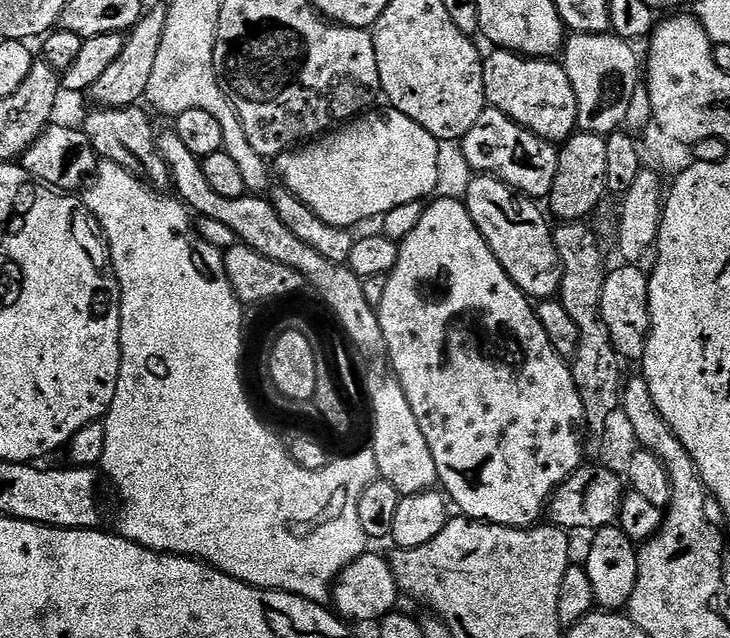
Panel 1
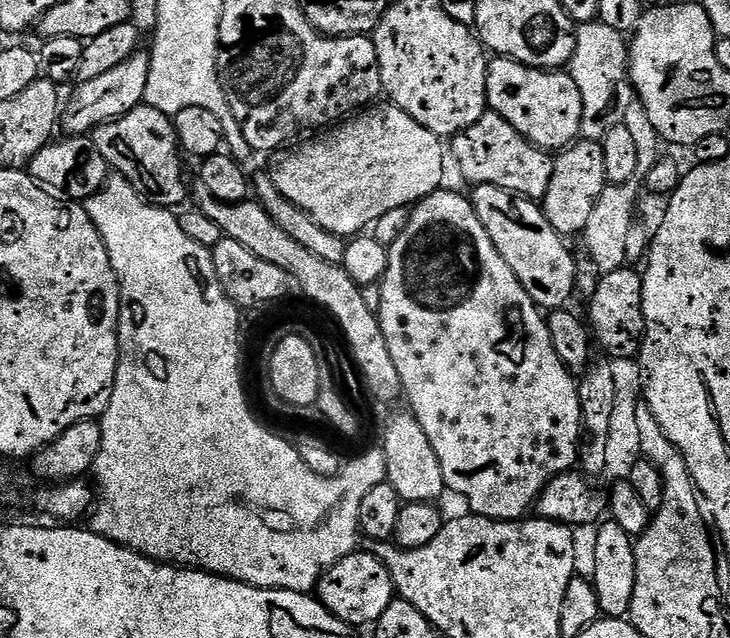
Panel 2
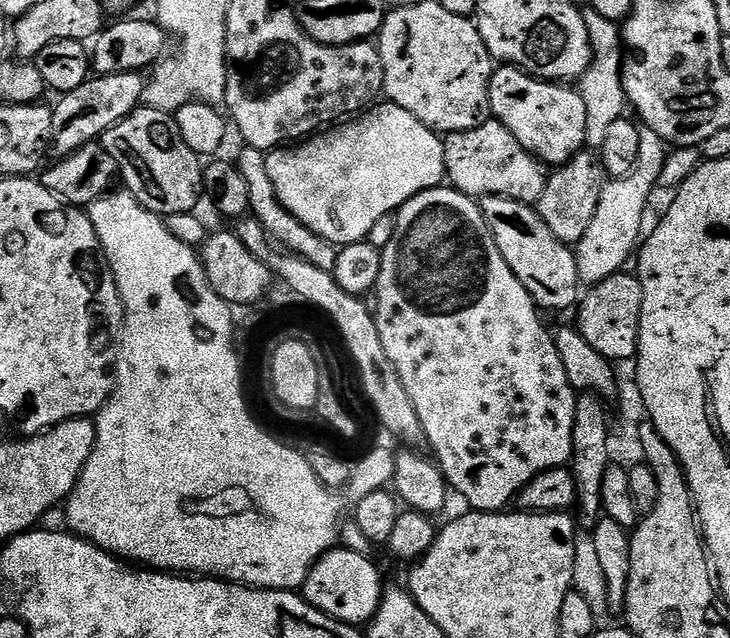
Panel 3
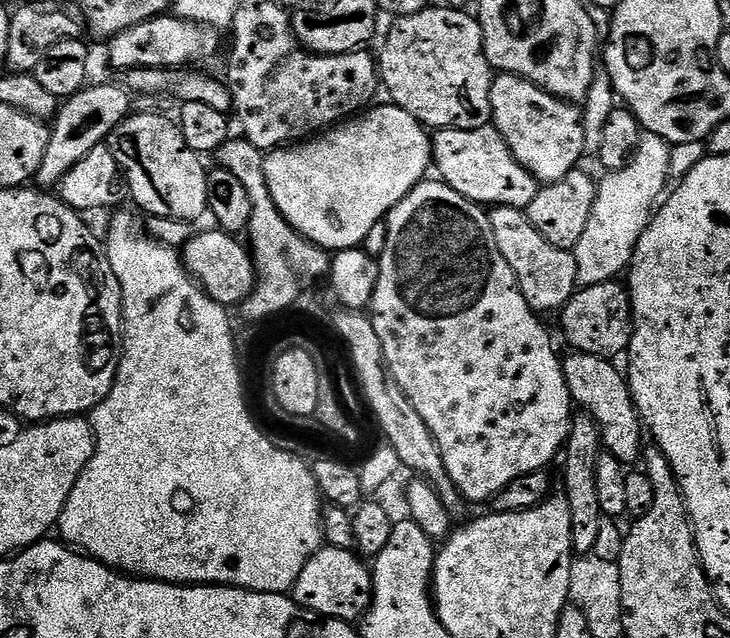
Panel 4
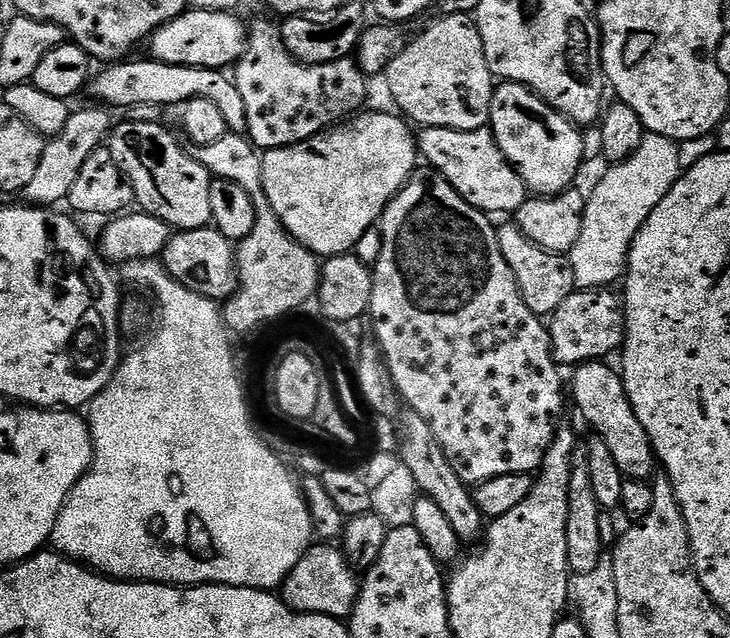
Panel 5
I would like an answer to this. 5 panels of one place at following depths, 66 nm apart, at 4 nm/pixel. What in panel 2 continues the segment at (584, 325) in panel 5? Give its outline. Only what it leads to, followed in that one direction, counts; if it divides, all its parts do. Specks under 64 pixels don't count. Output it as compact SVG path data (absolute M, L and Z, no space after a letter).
M625 266L605 272L596 281L596 289L590 294L592 305L588 308L587 323L595 343L618 360L636 360L640 345L644 342L644 311L642 310L642 286L644 277L635 267Z

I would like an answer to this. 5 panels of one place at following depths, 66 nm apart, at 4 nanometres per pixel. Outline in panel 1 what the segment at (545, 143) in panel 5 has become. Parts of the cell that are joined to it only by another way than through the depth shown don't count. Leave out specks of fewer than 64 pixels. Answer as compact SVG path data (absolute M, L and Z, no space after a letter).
M492 50L483 62L484 98L491 107L502 110L518 126L553 142L563 142L577 131L578 99L563 63L507 50Z

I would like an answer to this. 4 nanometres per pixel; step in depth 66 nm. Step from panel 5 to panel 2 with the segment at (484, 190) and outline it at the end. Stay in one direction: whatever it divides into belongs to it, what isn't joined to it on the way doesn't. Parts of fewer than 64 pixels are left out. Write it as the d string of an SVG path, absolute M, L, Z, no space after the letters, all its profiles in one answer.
M487 111L480 121L464 132L451 137L450 156L456 159L460 172L469 180L469 185L489 184L527 196L529 200L543 201L550 190L550 178L554 174L553 157L545 149L534 146L506 118L497 112Z

